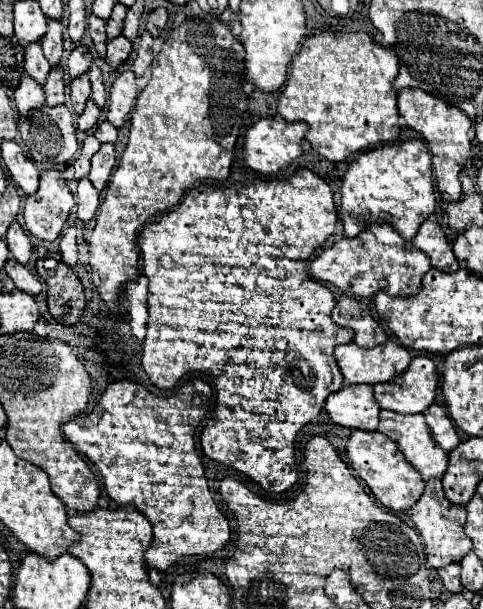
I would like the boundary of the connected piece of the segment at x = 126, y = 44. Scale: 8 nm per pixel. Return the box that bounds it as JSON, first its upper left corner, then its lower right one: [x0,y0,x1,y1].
[105,36,131,68]

